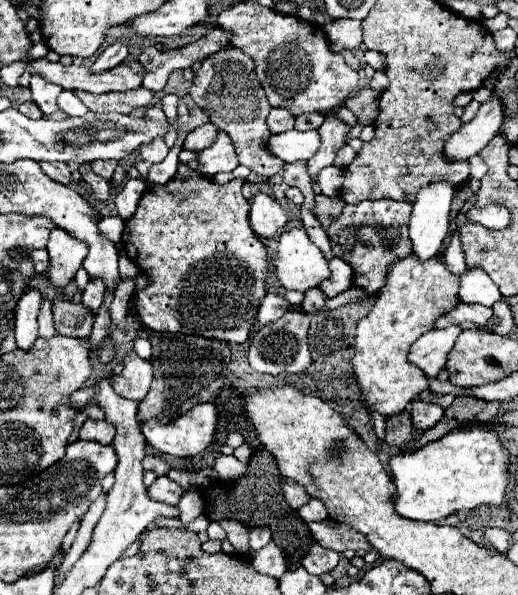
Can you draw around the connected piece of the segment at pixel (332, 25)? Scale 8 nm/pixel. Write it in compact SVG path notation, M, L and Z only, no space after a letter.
M335 20L327 22L323 26L331 52L341 52L341 50L359 50L361 46L361 22L359 20Z

